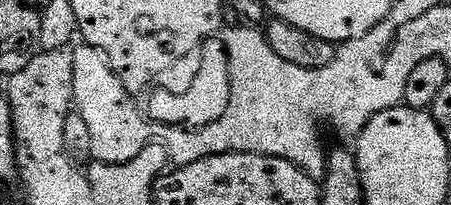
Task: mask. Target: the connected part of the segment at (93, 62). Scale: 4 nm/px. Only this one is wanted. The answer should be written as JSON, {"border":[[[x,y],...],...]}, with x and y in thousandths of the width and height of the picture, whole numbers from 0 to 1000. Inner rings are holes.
{"border":[[[204,229],[162,239],[166,288],[166,405],[162,410],[162,502],[169,546],[184,561],[193,624],[202,634],[202,737],[206,785],[226,785],[262,805],[282,795],[326,717],[330,629],[322,629],[322,590],[295,551],[286,512],[286,473],[268,454],[268,415],[242,376],[242,317],[233,317],[233,259]]]}

